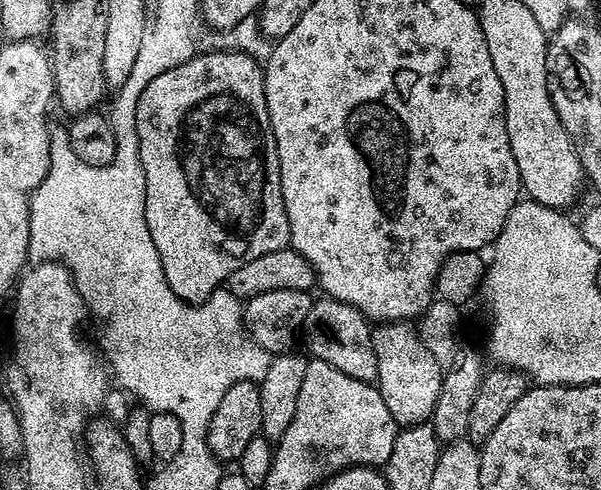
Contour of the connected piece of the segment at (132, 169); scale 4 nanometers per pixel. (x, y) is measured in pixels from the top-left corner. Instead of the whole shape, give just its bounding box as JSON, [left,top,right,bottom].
[29,118,271,448]

